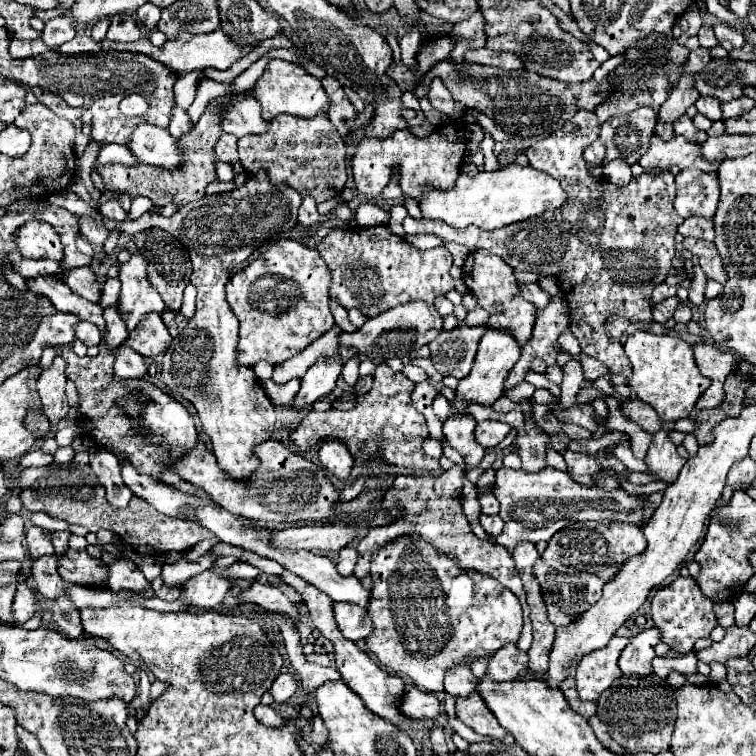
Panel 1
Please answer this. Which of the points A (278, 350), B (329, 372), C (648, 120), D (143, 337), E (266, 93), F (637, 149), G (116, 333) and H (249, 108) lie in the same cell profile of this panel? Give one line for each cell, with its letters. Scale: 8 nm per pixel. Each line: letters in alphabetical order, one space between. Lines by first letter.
A
B
C F
D
E
G
H

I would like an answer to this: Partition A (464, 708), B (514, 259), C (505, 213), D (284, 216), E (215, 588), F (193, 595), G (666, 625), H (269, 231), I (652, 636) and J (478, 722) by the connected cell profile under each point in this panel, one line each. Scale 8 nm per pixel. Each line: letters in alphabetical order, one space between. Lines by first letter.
A J
B
C
D H
E F
G
I

